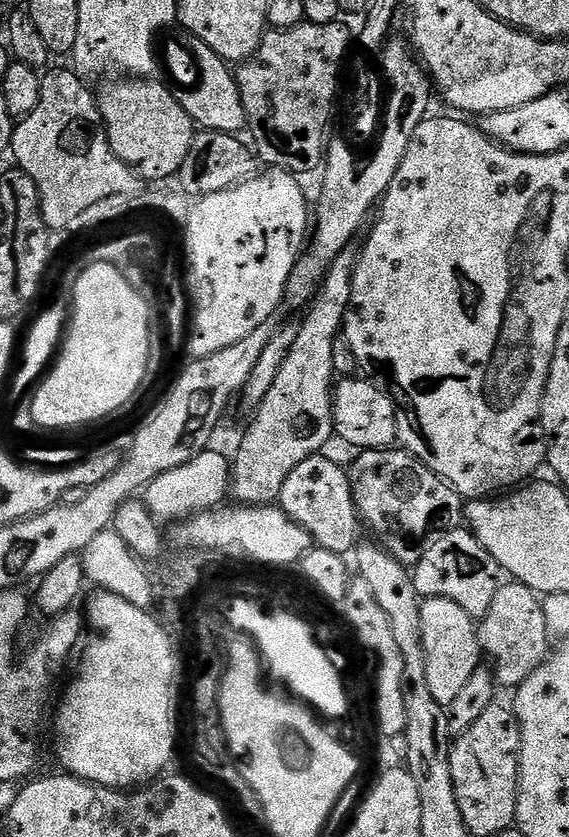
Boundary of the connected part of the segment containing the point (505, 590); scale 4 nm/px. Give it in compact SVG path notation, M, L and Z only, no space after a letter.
M504 582L496 589L490 610L479 621L480 647L483 655L492 659L490 664L501 689L519 688L521 682L550 655L546 614L543 613L541 601L533 588L527 588L519 582Z

